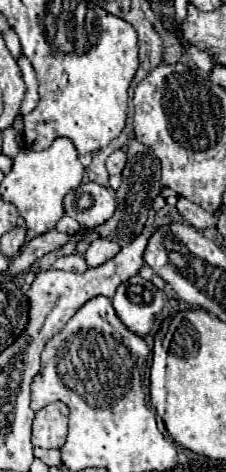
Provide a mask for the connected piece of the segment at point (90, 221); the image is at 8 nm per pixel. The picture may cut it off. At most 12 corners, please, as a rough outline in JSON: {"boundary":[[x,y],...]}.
{"boundary":[[83,183],[65,197],[65,215],[81,227],[115,213],[111,189]]}

